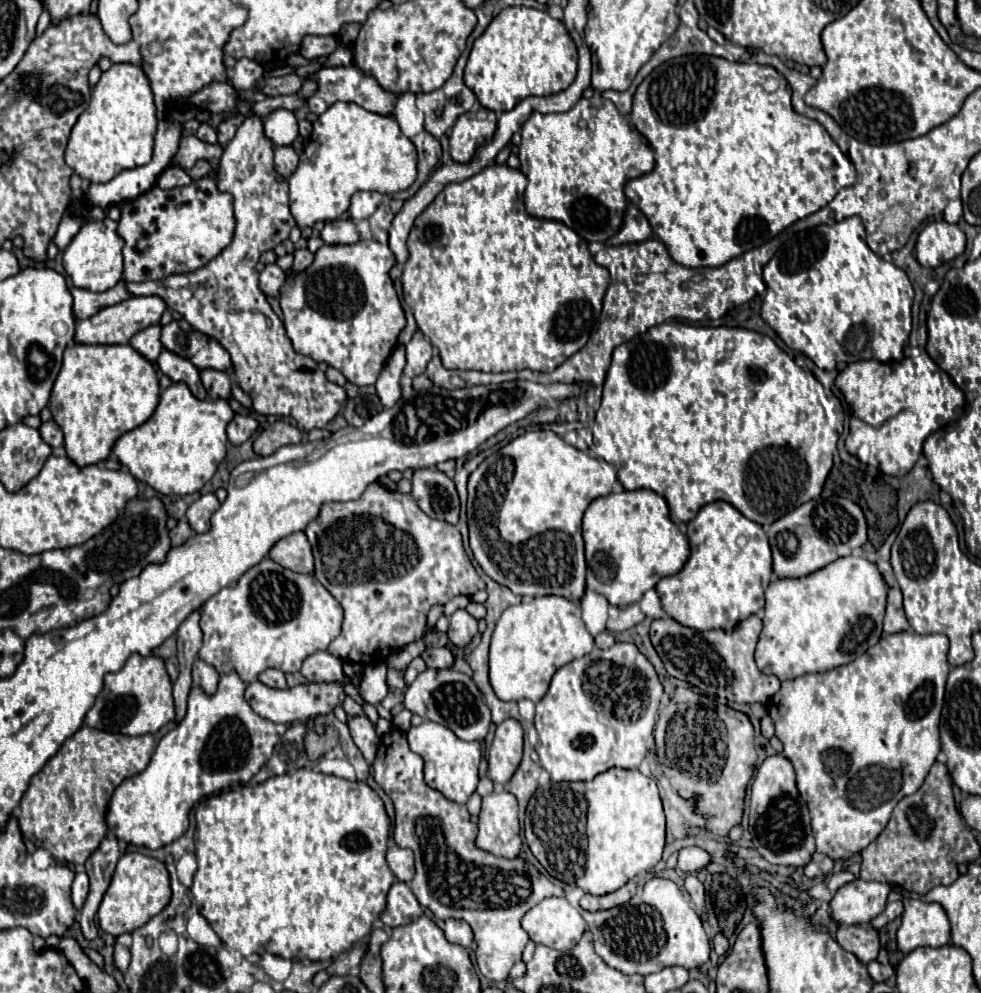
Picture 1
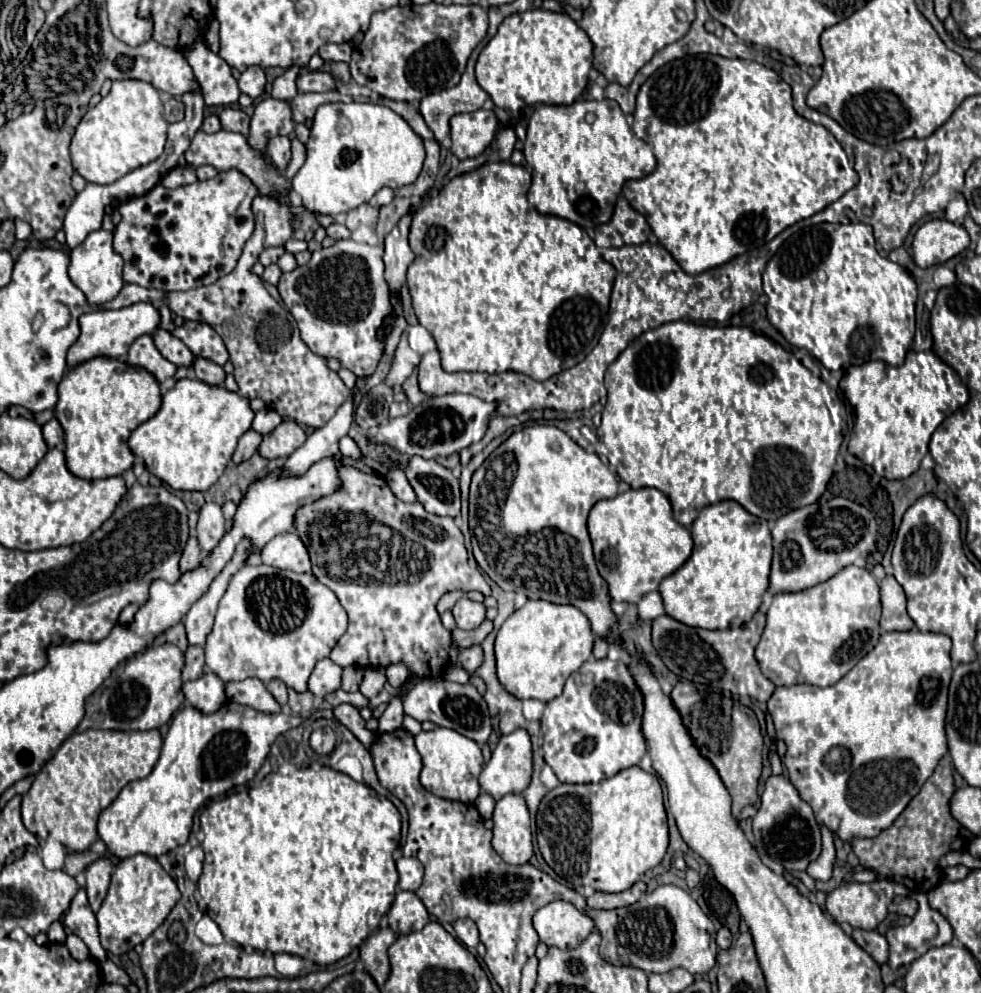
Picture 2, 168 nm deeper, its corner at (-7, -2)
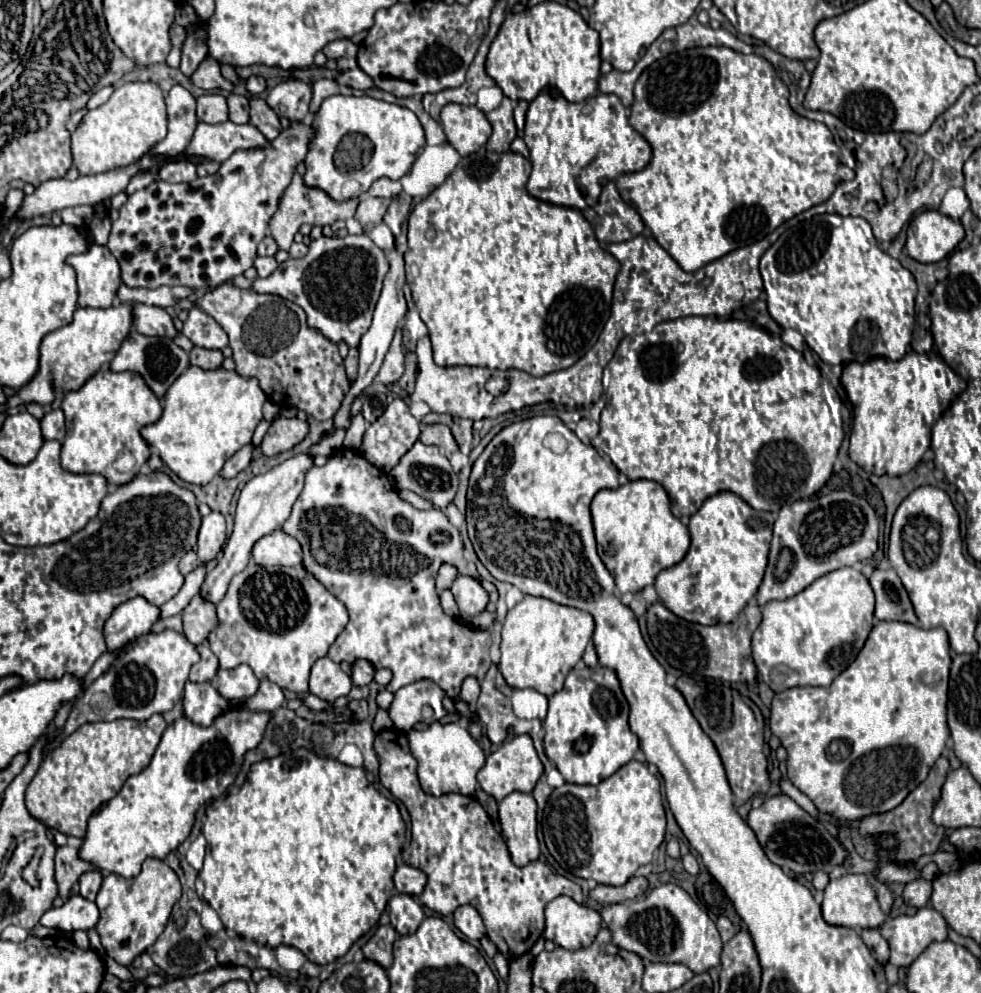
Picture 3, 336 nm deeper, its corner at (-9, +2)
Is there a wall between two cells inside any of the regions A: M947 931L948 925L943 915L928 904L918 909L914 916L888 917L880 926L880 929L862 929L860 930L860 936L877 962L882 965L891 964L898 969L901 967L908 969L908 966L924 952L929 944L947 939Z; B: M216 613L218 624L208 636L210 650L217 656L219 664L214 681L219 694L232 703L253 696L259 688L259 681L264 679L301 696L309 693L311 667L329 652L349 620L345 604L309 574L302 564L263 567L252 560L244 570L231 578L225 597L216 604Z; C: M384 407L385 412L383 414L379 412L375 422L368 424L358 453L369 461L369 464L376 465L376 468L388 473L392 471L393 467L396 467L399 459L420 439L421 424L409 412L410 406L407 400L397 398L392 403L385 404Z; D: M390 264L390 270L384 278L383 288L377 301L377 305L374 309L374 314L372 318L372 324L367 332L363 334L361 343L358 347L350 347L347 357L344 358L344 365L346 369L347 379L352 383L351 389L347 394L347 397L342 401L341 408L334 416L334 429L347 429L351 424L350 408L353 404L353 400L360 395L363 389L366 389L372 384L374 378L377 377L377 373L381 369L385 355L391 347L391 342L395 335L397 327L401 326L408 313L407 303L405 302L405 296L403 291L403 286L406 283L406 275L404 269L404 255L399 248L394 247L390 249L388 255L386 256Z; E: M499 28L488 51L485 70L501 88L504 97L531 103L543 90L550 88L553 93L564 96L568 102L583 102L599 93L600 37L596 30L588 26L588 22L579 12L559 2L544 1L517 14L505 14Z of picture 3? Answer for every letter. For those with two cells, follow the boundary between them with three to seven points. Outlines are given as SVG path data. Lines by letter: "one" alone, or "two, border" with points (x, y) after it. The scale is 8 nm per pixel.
A: two, border (880, 929), (879, 933), (889, 948), (888, 963)
B: two, border (219, 669), (231, 668), (239, 663), (246, 663), (259, 680)
C: one
D: two, border (358, 347), (357, 374), (351, 382)
E: one

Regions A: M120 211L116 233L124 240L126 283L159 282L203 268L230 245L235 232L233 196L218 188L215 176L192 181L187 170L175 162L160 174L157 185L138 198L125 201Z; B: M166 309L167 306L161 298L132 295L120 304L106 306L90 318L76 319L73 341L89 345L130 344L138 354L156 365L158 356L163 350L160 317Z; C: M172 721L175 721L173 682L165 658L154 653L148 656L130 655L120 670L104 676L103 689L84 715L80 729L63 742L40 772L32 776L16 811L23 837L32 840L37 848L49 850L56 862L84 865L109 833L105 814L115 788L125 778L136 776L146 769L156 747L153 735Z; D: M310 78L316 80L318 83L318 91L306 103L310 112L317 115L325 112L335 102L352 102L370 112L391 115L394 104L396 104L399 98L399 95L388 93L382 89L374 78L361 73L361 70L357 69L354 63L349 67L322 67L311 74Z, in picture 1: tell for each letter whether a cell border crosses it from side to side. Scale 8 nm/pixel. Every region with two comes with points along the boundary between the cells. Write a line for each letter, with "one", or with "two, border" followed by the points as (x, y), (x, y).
A: two, border (193, 181), (169, 189), (164, 189), (157, 185)
B: two, border (159, 325), (148, 325), (140, 329), (128, 340), (129, 343)
C: two, border (83, 725), (127, 735), (139, 735), (141, 733), (152, 735)
D: one

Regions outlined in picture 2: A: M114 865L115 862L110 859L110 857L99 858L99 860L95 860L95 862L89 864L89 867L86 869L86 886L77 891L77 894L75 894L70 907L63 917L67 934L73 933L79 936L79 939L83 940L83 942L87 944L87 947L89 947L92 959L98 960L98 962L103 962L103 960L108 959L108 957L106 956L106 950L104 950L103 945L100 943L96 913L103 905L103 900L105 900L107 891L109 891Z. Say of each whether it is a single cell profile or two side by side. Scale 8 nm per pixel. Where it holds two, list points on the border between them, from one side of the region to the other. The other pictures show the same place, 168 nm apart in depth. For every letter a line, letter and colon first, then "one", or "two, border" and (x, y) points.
A: two, border (84, 887), (87, 902), (90, 909), (95, 913)

